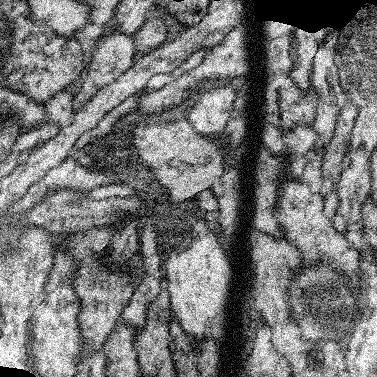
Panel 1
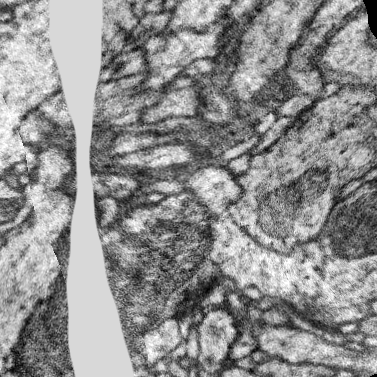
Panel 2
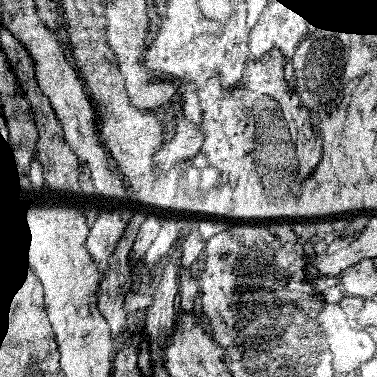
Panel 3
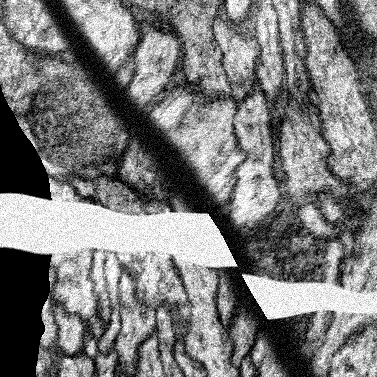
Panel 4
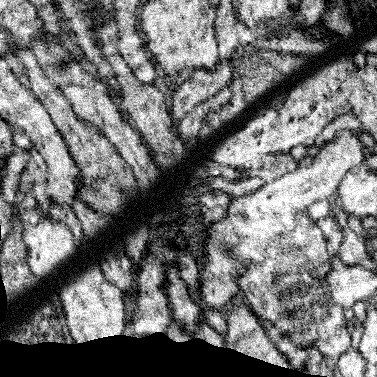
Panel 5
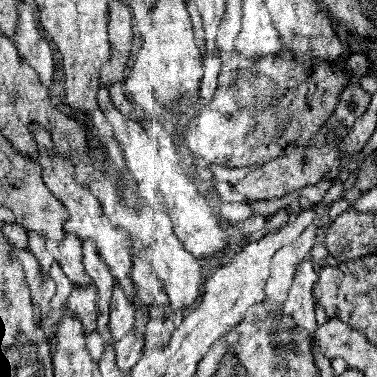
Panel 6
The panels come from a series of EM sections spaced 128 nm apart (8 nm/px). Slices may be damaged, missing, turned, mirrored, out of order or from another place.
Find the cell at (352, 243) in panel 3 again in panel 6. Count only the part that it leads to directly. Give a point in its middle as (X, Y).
(236, 286)

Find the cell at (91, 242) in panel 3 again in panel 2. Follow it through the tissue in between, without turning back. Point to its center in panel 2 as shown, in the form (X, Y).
(113, 104)

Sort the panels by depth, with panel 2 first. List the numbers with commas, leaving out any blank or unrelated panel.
2, 3, 5, 6, 1, 4

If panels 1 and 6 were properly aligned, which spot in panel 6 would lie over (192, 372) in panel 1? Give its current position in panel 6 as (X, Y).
(172, 6)

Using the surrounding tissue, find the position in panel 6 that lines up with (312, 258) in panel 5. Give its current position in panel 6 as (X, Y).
(288, 302)

